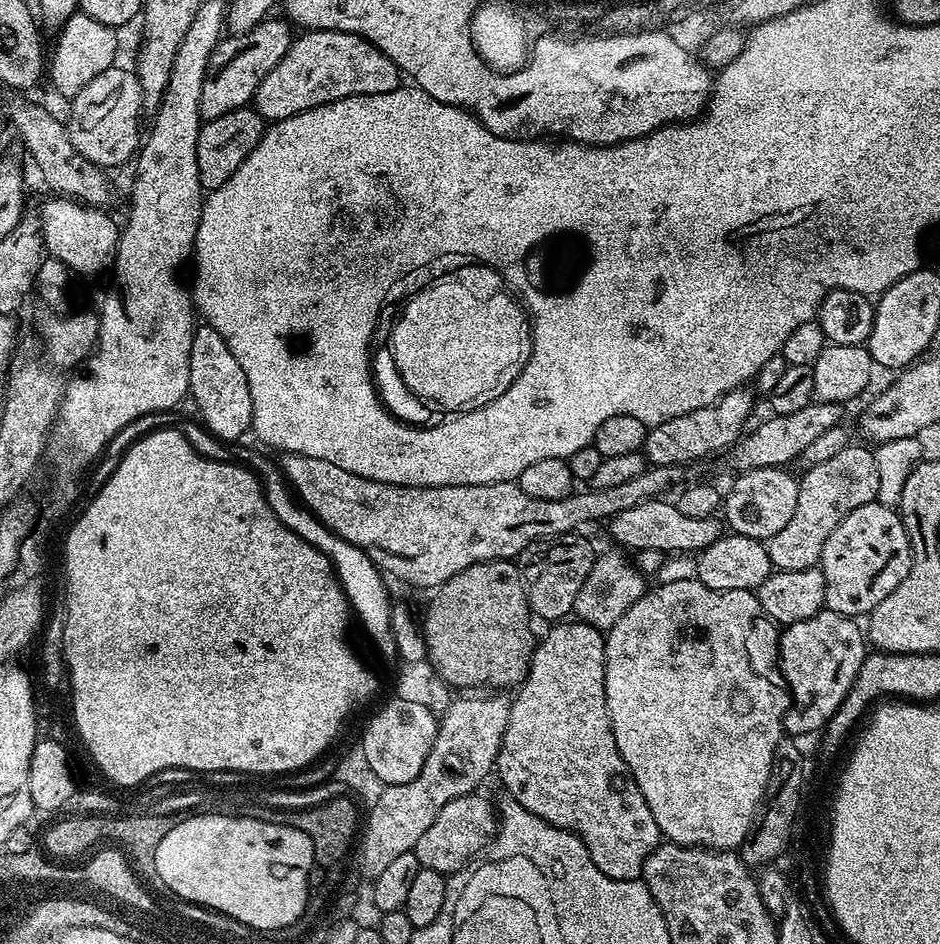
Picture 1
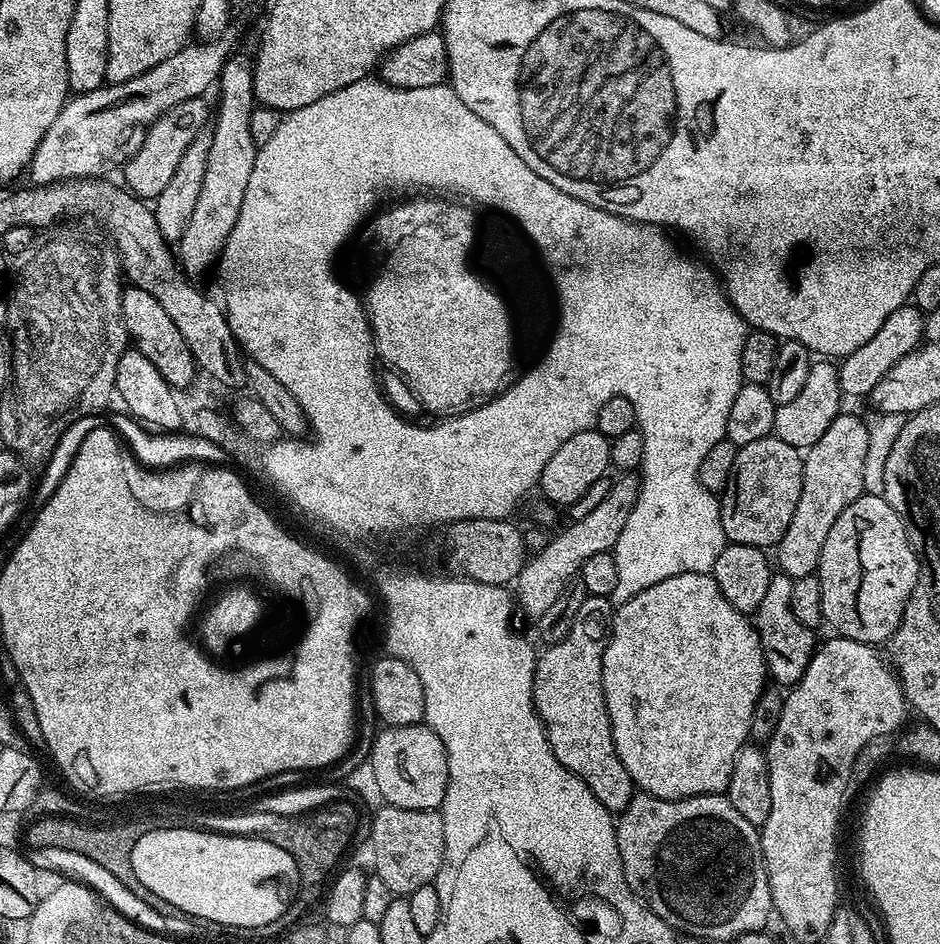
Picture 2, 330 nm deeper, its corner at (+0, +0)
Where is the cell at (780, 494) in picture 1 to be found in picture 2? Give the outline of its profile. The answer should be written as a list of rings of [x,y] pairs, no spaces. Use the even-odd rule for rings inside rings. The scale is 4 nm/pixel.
[[[774,434],[737,448],[728,485],[719,497],[725,541],[765,550],[779,544],[790,518],[794,518],[798,498],[802,498],[803,477],[801,449],[786,446]]]

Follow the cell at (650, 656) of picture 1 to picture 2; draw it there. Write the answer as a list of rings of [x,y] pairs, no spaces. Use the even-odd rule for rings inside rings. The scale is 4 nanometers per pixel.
[[[706,572],[678,574],[674,578],[666,578],[654,586],[642,590],[634,598],[623,601],[615,609],[612,617],[608,649],[604,652],[602,682],[616,753],[622,766],[626,766],[633,785],[641,793],[657,796],[663,800],[685,800],[691,796],[715,796],[727,793],[735,759],[738,758],[741,748],[749,739],[750,722],[758,698],[764,693],[767,676],[768,666],[764,662],[762,642],[760,635],[756,633],[755,623],[745,613],[730,606],[730,602],[726,602],[722,590],[718,590],[718,582],[711,574]]]

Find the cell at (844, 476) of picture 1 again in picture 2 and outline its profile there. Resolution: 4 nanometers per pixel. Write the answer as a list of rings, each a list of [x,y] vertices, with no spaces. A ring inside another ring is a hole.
[[[841,414],[830,422],[830,427],[814,446],[803,453],[804,477],[802,478],[802,498],[794,509],[794,518],[786,526],[780,543],[775,545],[775,563],[780,563],[779,571],[783,575],[797,580],[813,575],[819,569],[822,542],[830,534],[830,526],[838,522],[838,514],[850,506],[859,496],[865,495],[862,482],[862,469],[866,463],[866,442],[869,425],[863,424],[856,416]]]

